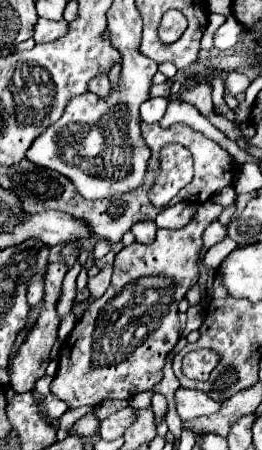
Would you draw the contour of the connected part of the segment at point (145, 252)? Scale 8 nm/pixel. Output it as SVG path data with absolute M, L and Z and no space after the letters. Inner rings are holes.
M211 201L200 203L196 212L196 216L184 226L184 228L178 228L178 230L158 230L156 232L156 240L150 242L150 244L140 244L140 242L134 242L132 246L126 246L122 248L118 254L116 254L116 260L114 260L114 274L112 274L112 284L110 288L100 296L96 298L84 312L84 316L80 318L80 322L76 324L76 328L72 330L72 334L64 340L64 347L59 352L58 362L58 374L52 382L52 394L58 396L60 400L64 400L68 404L68 408L78 408L78 406L84 406L84 404L102 404L104 400L128 400L132 396L136 396L138 392L146 392L146 390L152 390L154 384L158 384L162 380L162 368L164 368L164 360L166 360L166 354L178 344L178 338L180 338L180 320L178 320L178 304L180 300L186 296L186 292L198 282L198 254L200 254L200 248L202 248L202 232L208 224L212 224L214 220L218 220L218 216L222 214L222 206L220 204L213 203Z

